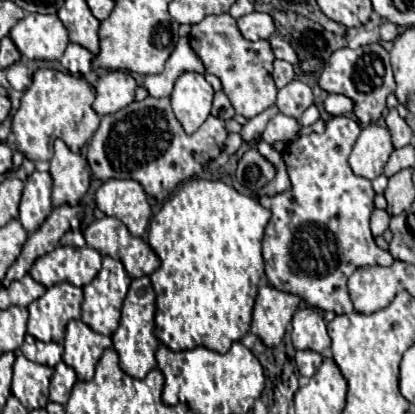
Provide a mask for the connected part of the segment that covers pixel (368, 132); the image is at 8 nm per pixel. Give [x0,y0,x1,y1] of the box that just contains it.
[350,125,392,179]

